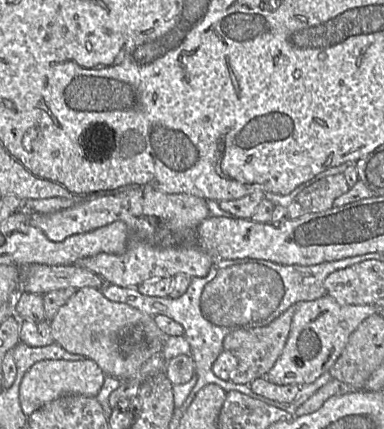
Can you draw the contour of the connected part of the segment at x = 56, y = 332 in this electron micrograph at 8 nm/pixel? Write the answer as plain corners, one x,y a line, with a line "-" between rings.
84,287
76,290
49,323
55,343
69,353
93,360
106,376
113,376
116,341
123,332
133,329
135,342
151,351
151,356
161,353
167,340
152,316
125,303
108,300
99,288

